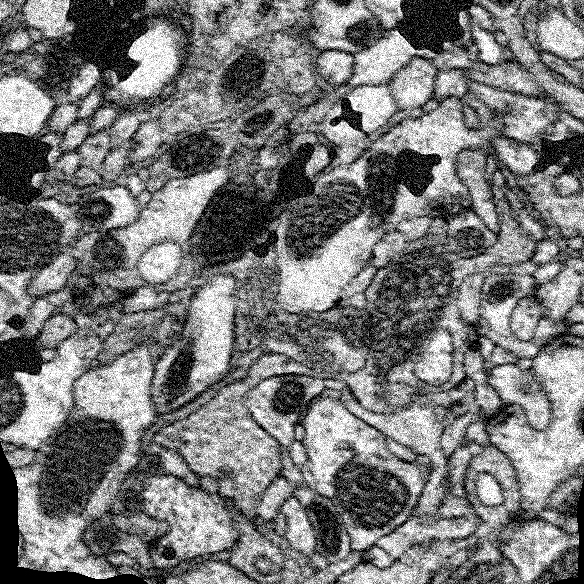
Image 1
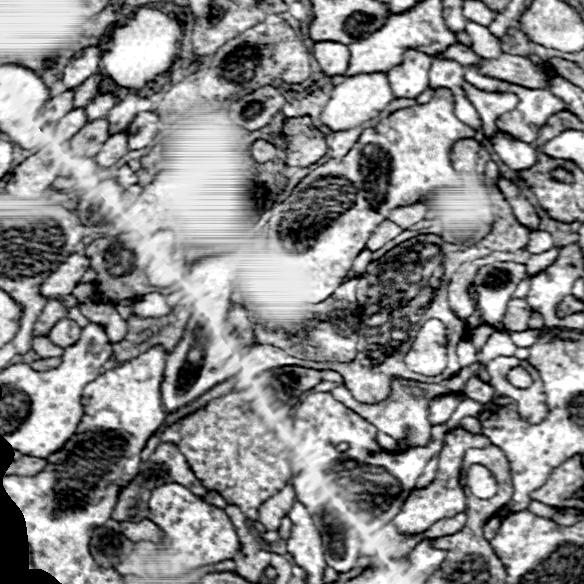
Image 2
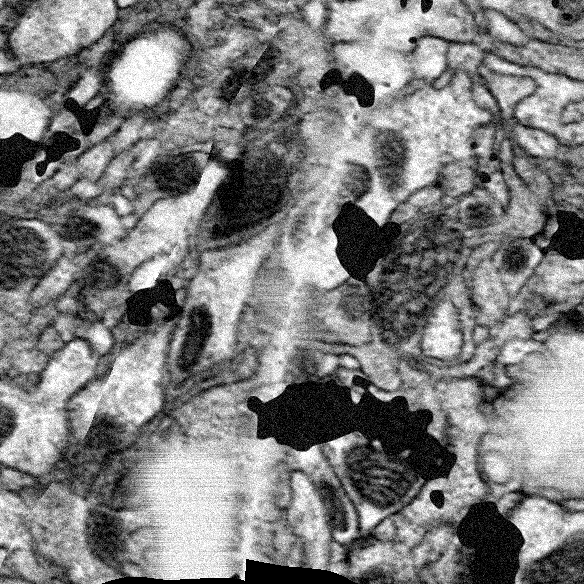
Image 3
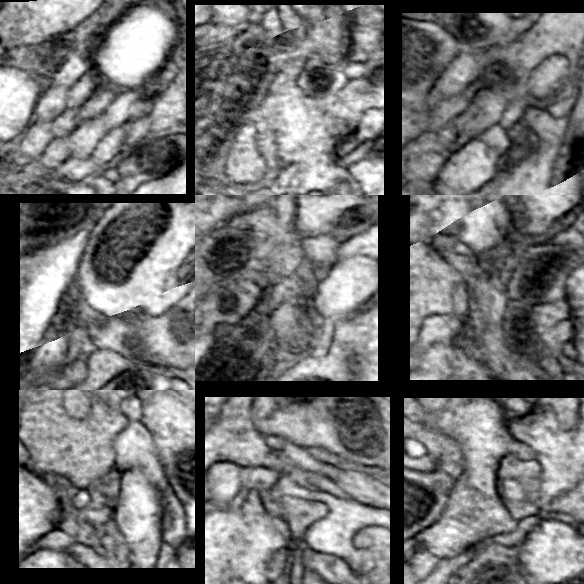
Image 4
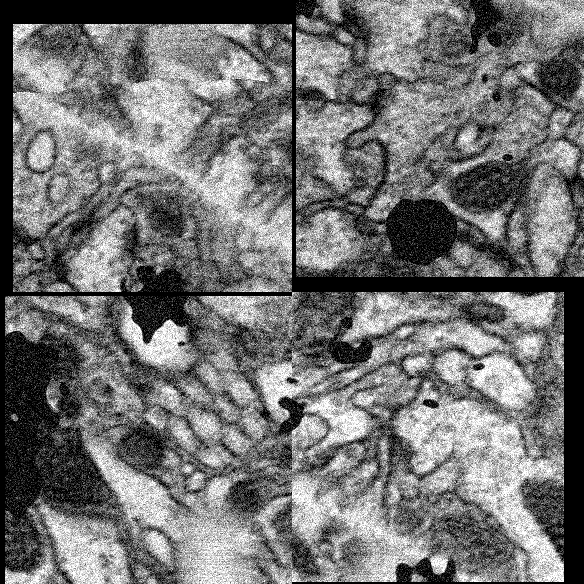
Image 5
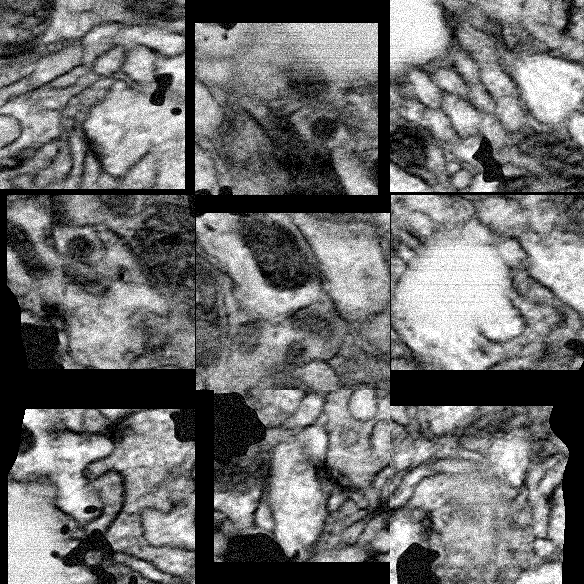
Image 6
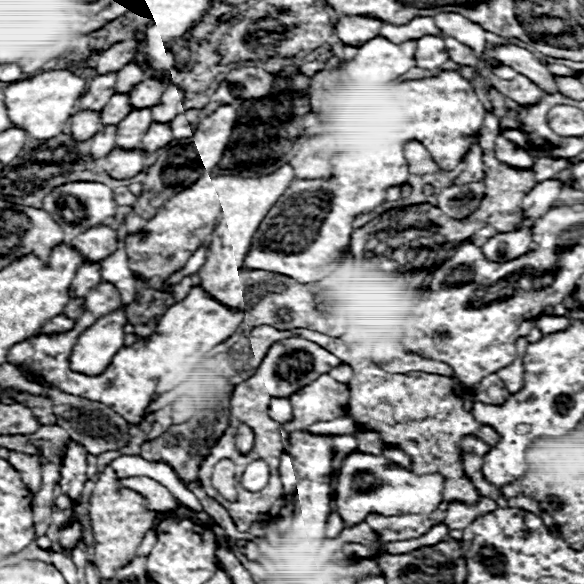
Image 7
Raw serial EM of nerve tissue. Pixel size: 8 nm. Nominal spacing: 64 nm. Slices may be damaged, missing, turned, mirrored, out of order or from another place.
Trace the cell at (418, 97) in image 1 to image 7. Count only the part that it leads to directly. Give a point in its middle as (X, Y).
(431, 51)

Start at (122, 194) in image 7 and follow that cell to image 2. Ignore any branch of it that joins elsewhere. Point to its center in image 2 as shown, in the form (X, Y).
(126, 177)

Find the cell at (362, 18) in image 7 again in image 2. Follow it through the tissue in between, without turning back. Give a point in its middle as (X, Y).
(334, 57)

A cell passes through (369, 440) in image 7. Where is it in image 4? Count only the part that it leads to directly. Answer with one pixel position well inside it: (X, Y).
(414, 448)

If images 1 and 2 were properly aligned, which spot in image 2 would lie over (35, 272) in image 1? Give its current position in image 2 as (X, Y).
(42, 280)

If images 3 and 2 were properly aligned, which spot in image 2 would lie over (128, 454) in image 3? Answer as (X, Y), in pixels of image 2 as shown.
(130, 467)

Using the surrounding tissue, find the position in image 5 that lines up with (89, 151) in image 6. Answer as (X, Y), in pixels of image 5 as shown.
(396, 449)

